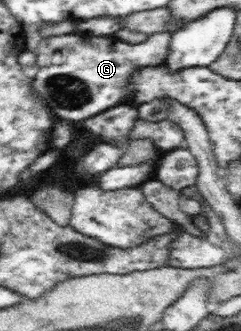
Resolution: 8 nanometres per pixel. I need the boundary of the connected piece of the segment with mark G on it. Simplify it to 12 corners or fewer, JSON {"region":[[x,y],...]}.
{"region":[[172,32],[139,44],[42,39],[33,88],[81,123],[126,105],[137,68],[163,65]]}

